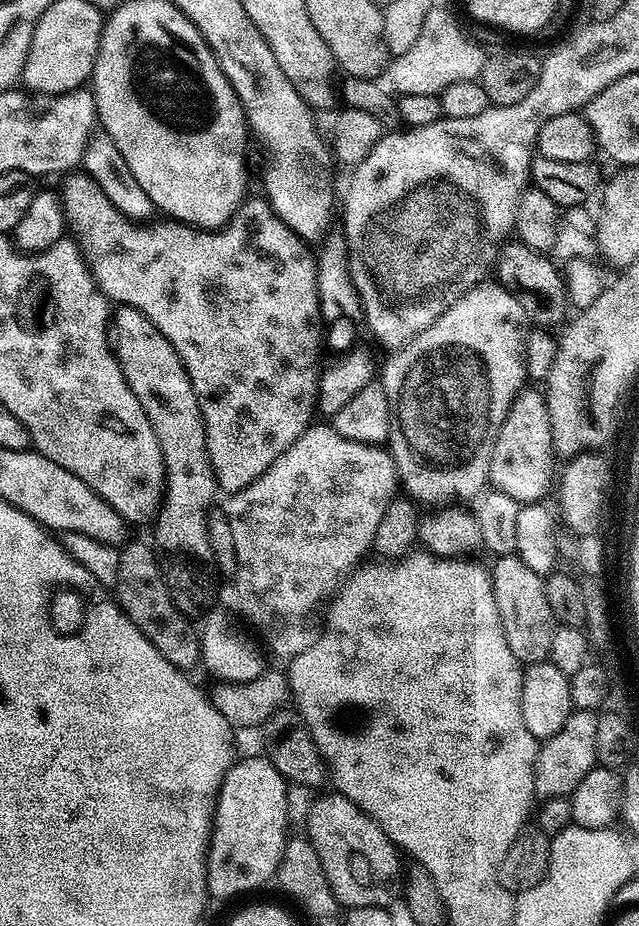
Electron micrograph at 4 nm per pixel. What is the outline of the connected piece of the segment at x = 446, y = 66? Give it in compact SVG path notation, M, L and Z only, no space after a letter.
M434 6L426 14L426 22L422 22L422 34L406 50L406 54L395 57L387 65L386 77L393 93L405 96L406 94L430 94L439 96L450 82L466 82L479 77L486 59L483 52L470 37L464 33L464 28L440 6Z

